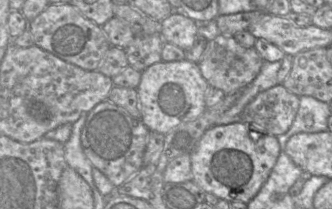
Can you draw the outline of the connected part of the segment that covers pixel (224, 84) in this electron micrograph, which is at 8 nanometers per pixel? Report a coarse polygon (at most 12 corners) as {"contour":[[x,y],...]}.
{"contour":[[220,34],[198,65],[209,87],[227,95],[251,83],[263,58]]}

